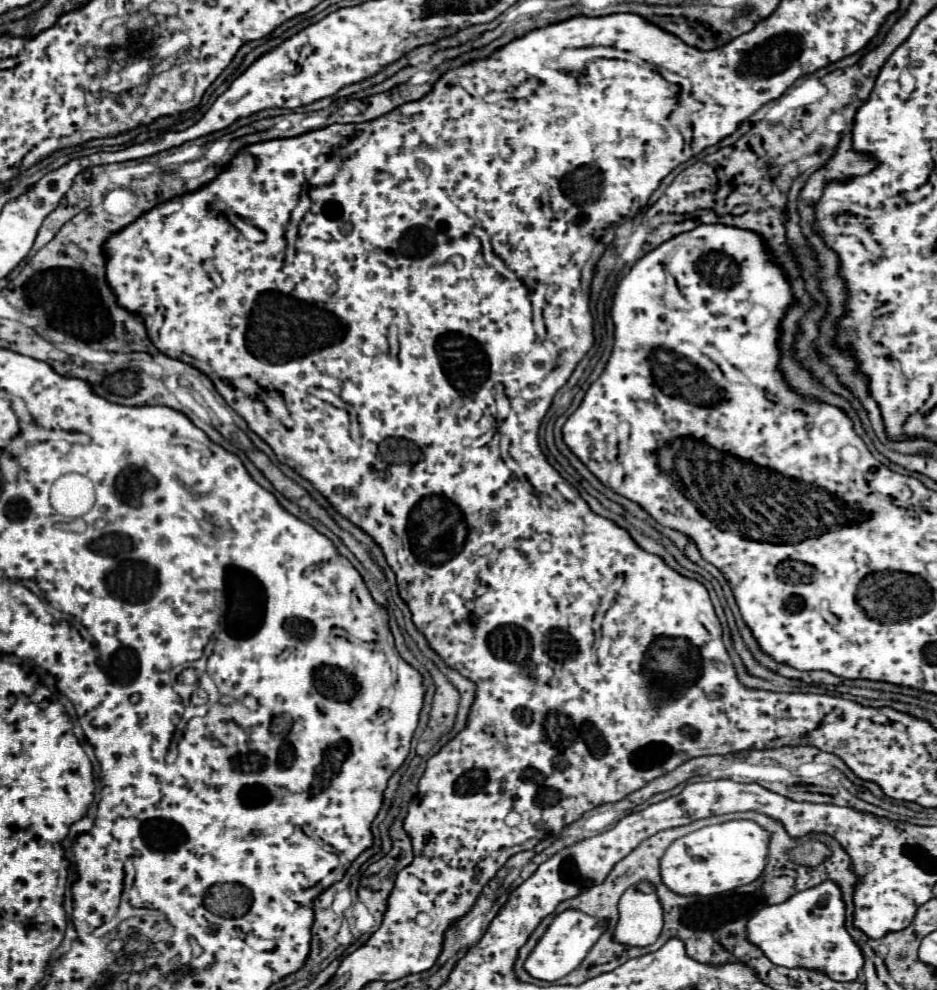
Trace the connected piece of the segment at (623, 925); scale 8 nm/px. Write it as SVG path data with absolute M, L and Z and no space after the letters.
M637 884L625 890L619 900L619 920L613 940L625 946L649 946L663 928L663 910L655 896L655 886Z

